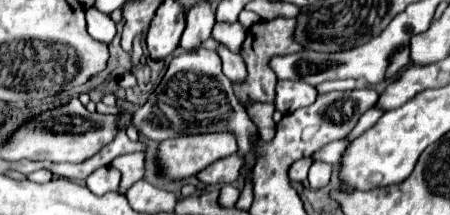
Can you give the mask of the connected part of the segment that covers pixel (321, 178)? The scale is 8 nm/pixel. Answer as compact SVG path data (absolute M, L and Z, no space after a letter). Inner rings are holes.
M316 160L312 162L310 166L310 172L308 172L308 182L310 182L310 188L318 190L318 188L324 188L332 178L332 164L328 162L322 162L322 160Z

